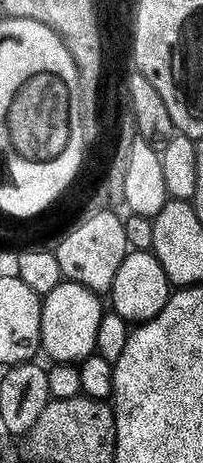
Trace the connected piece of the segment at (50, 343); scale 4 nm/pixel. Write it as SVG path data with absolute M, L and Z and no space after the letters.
M66 280L57 284L53 292L42 295L41 308L41 340L42 353L51 357L52 363L69 362L78 364L90 354L95 353L97 344L97 328L101 325L101 316L105 312L103 302L96 291L85 288L76 282Z

